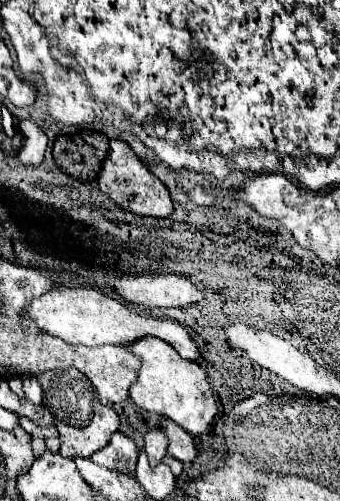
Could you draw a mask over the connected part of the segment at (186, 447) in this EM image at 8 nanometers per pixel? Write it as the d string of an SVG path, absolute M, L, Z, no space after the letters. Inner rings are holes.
M169 418L161 420L161 430L165 432L167 442L169 442L167 452L173 458L177 458L181 462L191 462L195 458L197 446L193 444L193 438L189 436L189 432L185 432L179 424L173 424L173 420L169 420Z

